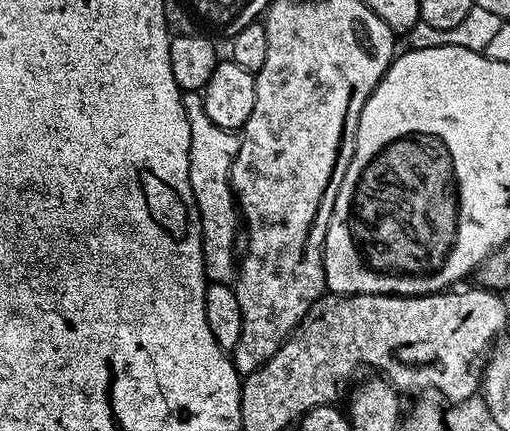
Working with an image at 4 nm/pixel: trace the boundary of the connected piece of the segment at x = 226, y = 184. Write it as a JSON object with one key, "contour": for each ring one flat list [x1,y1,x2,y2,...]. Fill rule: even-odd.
{"contour":[[202,92,183,93,185,115,189,119,189,187,193,187,193,199,199,212,199,226,203,232,203,274,208,282,231,285,237,276,237,249,235,236,241,233,241,214,231,190,231,168,239,150,240,134,217,127,209,115,205,115]]}

